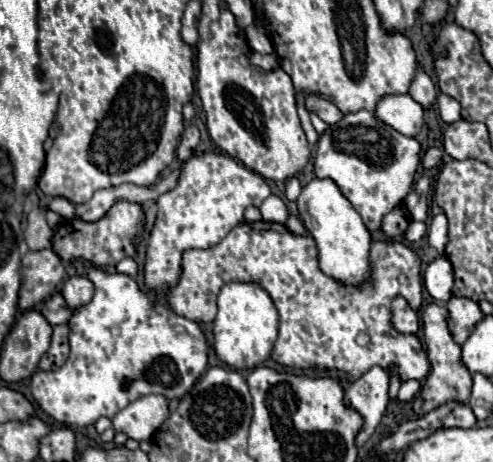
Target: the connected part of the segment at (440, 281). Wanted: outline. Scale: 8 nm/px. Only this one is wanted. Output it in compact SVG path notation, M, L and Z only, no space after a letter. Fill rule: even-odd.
M438 256L424 272L424 286L430 292L430 296L438 302L448 302L452 298L452 266L446 256Z

